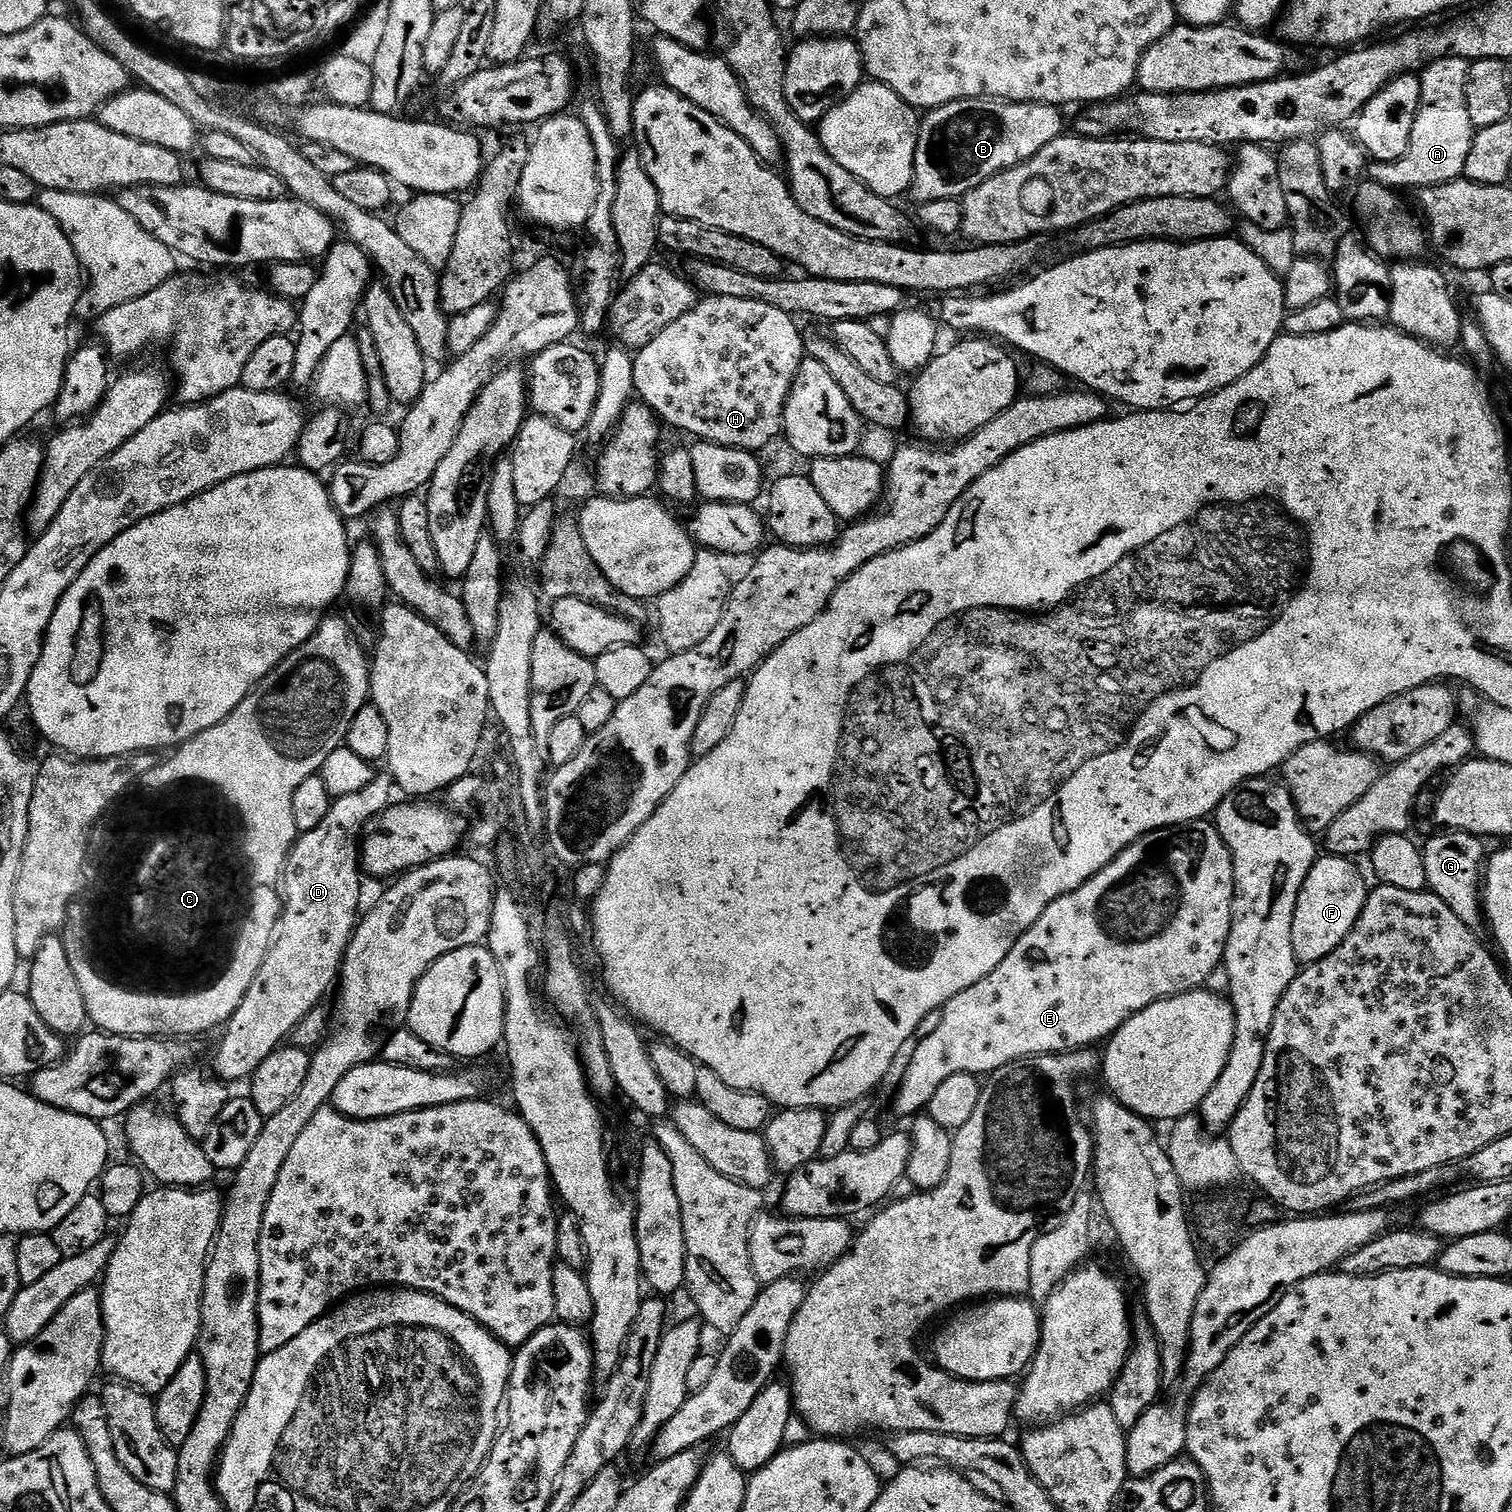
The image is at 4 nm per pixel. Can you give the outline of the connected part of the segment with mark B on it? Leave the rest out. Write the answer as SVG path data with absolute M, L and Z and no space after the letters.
M979 96L931 109L922 120L926 130L920 133L920 150L916 154L914 193L920 202L967 197L969 192L973 192L991 176L1034 158L1042 146L1065 135L1064 116L1060 112L1063 111L1055 104L1043 104L1035 100L1003 100L997 96Z

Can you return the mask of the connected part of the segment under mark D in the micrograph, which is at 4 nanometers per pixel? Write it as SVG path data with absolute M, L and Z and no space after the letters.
M380 774L373 775L372 781L366 786L362 786L362 790L358 790L356 794L346 794L345 796L337 796L333 799L330 814L326 814L326 818L322 818L322 822L318 822L318 826L314 826L314 830L303 833L297 839L288 858L287 867L289 869L296 868L296 873L288 880L288 896L282 900L282 915L279 922L279 928L276 939L272 941L272 946L268 950L268 956L262 962L262 966L258 970L258 974L254 974L254 982L250 982L250 990L246 990L246 994L242 998L242 1002L238 1006L238 1010L234 1010L234 1014L228 1020L226 1027L223 1029L224 1037L220 1040L220 1049L216 1052L216 1068L219 1079L225 1082L233 1082L232 1080L247 1081L252 1073L258 1070L258 1066L262 1066L262 1062L266 1062L266 1058L270 1058L270 1054L274 1054L276 1048L281 1047L295 1032L296 1028L306 1018L306 1014L310 1014L314 1009L321 1007L324 995L328 992L328 987L337 983L340 975L340 966L344 962L344 955L348 949L348 943L352 941L352 933L356 931L358 917L361 915L360 908L360 876L362 877L362 841L366 835L366 829L375 821L382 813L391 808L398 800L398 787L396 781L391 775Z

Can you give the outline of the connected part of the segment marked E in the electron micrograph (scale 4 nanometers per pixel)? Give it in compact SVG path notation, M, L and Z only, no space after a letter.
M1207 819L1193 820L1190 824L1182 824L1174 828L1159 828L1150 834L1146 834L1142 838L1138 838L1138 842L1134 842L1130 846L1126 846L1126 850L1122 850L1122 854L1118 854L1118 858L1114 858L1114 862L1110 862L1110 866L1106 866L1102 870L1098 870L1098 874L1094 874L1082 886L1078 886L1078 890L1074 890L1070 894L1066 894L1062 898L1058 898L1054 902L1050 902L1050 906L1046 906L1046 910L1042 914L1042 918L1038 918L1038 922L1034 922L1034 926L1030 926L1030 930L1026 930L1022 934L1022 938L1018 938L1018 942L1010 950L1010 954L1006 954L1006 958L1002 958L1002 962L990 974L986 974L986 978L982 978L982 982L974 982L974 986L970 986L966 990L962 990L949 1004L943 1007L942 1022L938 1025L938 1030L934 1030L934 1034L930 1034L930 1038L922 1038L915 1045L917 1048L911 1049L912 1057L908 1060L908 1069L904 1072L904 1077L900 1080L900 1089L896 1092L896 1104L900 1107L900 1112L907 1118L915 1117L917 1114L923 1113L929 1107L934 1093L938 1090L938 1086L942 1086L942 1082L946 1082L946 1078L954 1078L954 1074L962 1074L970 1072L973 1074L991 1074L997 1072L1002 1066L1006 1066L1015 1060L1024 1060L1027 1056L1050 1056L1053 1054L1063 1054L1065 1052L1074 1052L1077 1050L1088 1050L1101 1040L1107 1041L1113 1032L1121 1028L1127 1020L1134 1014L1138 1014L1146 1006L1150 1006L1159 1000L1165 1000L1168 996L1177 996L1183 992L1194 992L1203 989L1208 983L1210 974L1214 974L1214 970L1222 963L1224 951L1228 945L1228 939L1232 933L1232 919L1234 917L1234 909L1236 906L1236 867L1232 861L1232 850L1228 847L1224 840L1224 835L1216 828L1215 823L1209 822Z

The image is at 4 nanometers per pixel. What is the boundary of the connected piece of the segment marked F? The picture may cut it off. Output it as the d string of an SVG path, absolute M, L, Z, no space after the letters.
M1321 855L1314 862L1294 910L1294 954L1301 965L1307 966L1326 958L1354 930L1368 901L1370 884L1364 881L1355 859L1346 856Z

